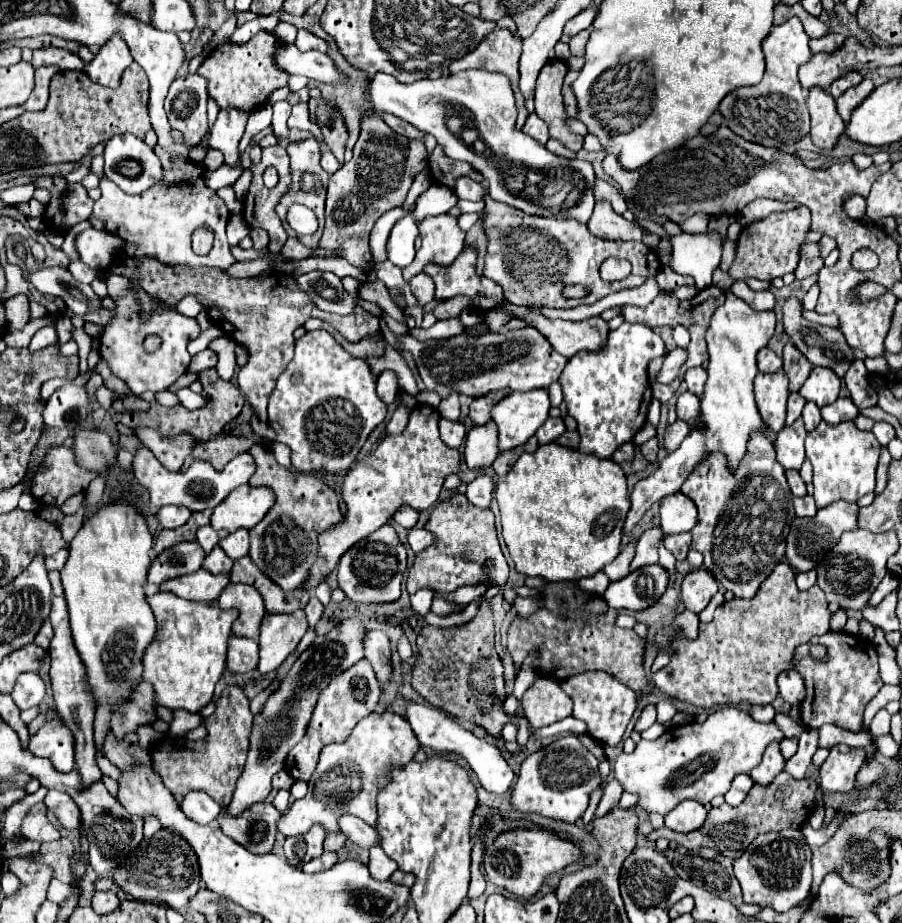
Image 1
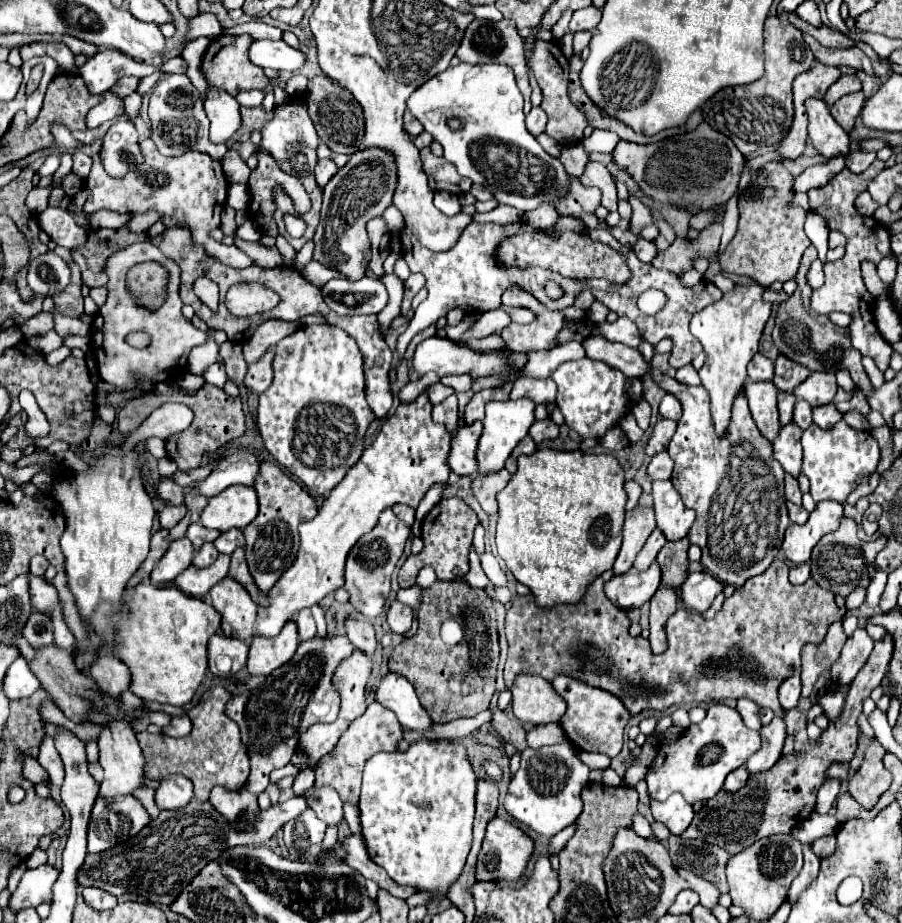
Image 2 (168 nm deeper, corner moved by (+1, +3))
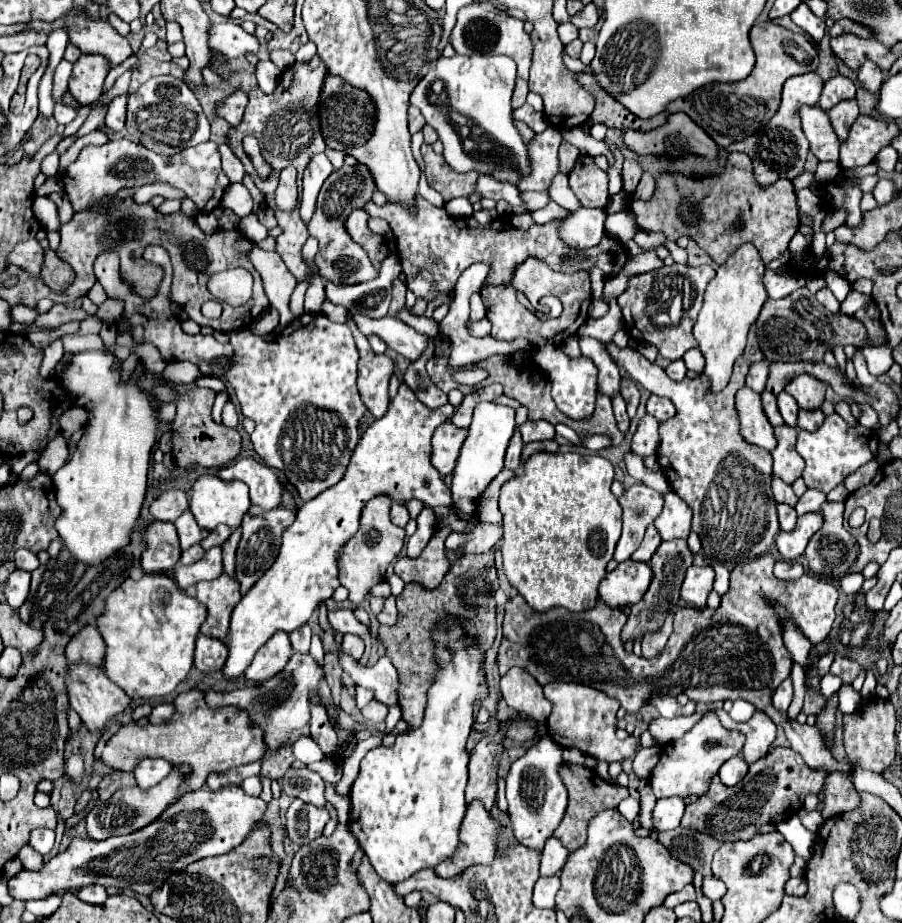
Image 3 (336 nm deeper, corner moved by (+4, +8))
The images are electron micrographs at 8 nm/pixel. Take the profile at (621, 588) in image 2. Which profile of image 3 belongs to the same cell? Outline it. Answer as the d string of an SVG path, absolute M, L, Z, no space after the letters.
M626 560L616 570L608 572L600 582L600 598L614 608L626 608L640 602L652 580L652 570L646 562Z

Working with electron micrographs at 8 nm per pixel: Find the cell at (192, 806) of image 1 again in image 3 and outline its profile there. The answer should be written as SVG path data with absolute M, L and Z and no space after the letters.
M144 758L144 760L136 762L136 766L134 766L132 772L136 776L138 786L146 790L146 788L152 788L162 778L166 778L170 774L170 770L172 770L172 764L166 762L166 760L162 760L162 758L156 758L156 760Z

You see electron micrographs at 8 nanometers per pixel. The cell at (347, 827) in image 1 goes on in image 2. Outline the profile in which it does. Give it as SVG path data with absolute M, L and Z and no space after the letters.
M331 787L309 789L305 795L309 799L311 809L317 813L321 821L325 821L327 825L343 823L343 801L335 789Z

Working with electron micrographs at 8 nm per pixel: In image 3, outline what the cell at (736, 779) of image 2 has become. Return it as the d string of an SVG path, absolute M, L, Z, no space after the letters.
M734 756L734 758L730 758L728 762L722 764L718 776L720 776L720 782L724 786L734 786L734 784L738 784L744 778L746 772L748 772L748 764L744 762L744 758Z

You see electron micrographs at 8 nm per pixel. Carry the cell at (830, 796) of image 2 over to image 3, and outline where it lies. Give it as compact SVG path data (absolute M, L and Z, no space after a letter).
M801 808L797 815L802 824L813 833L818 833L819 828L825 822L824 818L822 818L821 812L817 810L807 812L804 808Z

